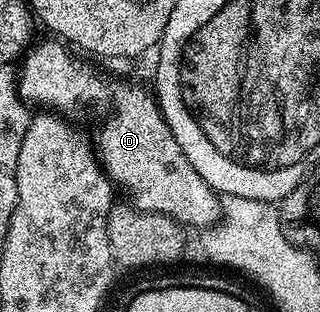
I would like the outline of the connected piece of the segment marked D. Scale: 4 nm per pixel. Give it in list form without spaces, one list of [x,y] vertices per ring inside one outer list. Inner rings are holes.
[[[37,41],[23,55],[18,66],[16,80],[21,98],[33,107],[43,108],[45,111],[55,112],[61,116],[72,116],[72,113],[79,108],[80,102],[108,102],[109,114],[105,116],[100,131],[97,132],[96,138],[94,137],[94,149],[100,165],[103,166],[108,179],[112,181],[113,187],[120,189],[121,186],[125,196],[128,197],[125,199],[137,210],[170,216],[174,221],[188,228],[215,226],[222,217],[220,213],[221,195],[211,190],[206,184],[206,180],[202,180],[202,176],[198,176],[194,164],[190,164],[190,160],[186,160],[186,152],[182,152],[178,140],[174,140],[174,132],[170,132],[164,119],[164,113],[160,110],[160,104],[155,97],[149,91],[147,94],[142,87],[135,86],[132,82],[111,82],[110,79],[103,78],[90,63],[75,58],[71,54],[73,51],[63,41],[51,41]]]

